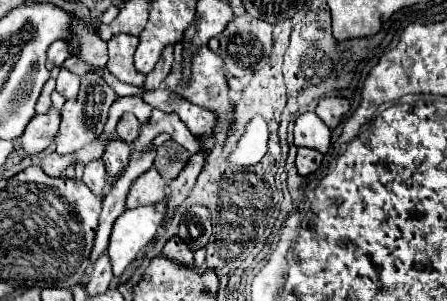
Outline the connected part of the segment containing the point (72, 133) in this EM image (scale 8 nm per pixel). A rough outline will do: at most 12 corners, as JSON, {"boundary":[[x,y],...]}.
{"boundary":[[94,72],[62,106],[56,152],[72,154],[104,130],[118,94]]}

